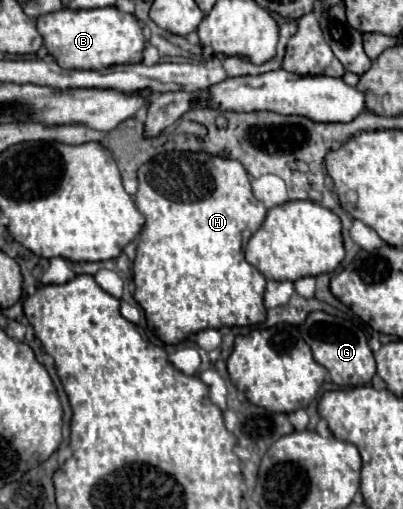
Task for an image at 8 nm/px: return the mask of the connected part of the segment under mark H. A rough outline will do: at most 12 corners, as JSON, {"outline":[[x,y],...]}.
{"outline":[[234,159],[138,171],[134,299],[158,339],[264,323],[266,207]]}

